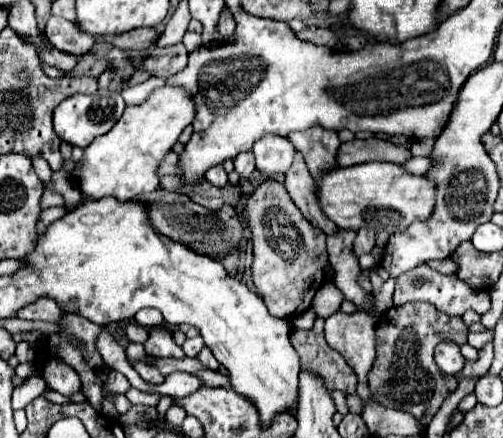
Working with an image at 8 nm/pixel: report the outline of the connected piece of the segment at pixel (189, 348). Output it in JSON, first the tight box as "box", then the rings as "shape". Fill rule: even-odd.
{"box":[182,335,204,357],"shape":[[[198,335],[198,337],[192,337],[192,339],[186,339],[186,343],[182,345],[182,349],[184,349],[184,353],[186,353],[188,357],[196,357],[202,347],[204,347],[204,341],[202,341],[200,335]]]}

